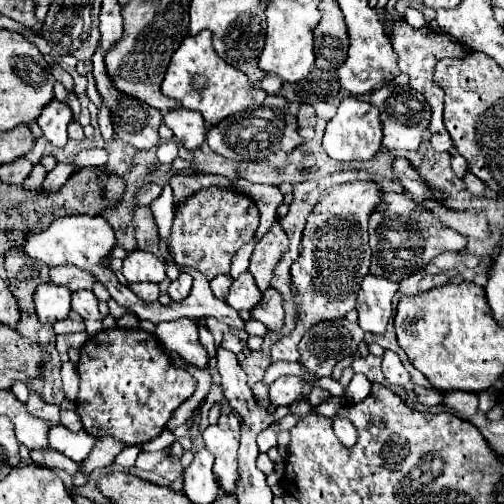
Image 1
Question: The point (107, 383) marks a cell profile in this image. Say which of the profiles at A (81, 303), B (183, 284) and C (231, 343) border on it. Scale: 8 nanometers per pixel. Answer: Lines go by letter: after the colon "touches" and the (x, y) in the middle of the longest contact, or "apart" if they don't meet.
A: touches (97, 333)
B: apart
C: apart

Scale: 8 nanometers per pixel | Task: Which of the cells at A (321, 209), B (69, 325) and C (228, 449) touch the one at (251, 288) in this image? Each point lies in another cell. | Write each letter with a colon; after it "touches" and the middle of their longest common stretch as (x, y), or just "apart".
A: apart
B: apart
C: apart

